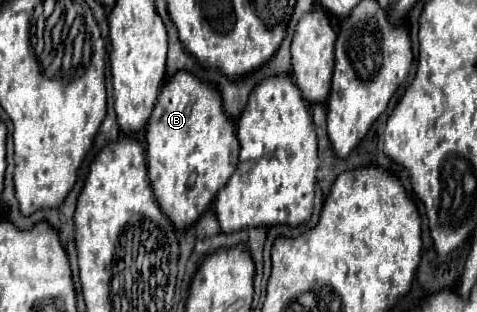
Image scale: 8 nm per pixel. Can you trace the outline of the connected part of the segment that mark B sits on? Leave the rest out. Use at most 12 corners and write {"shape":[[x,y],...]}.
{"shape":[[187,70],[159,92],[147,176],[189,228],[233,176],[219,90]]}

